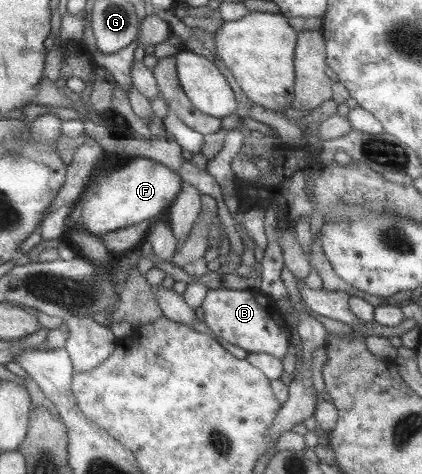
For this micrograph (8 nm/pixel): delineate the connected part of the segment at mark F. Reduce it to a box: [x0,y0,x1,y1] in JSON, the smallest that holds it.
[80,157,182,238]

